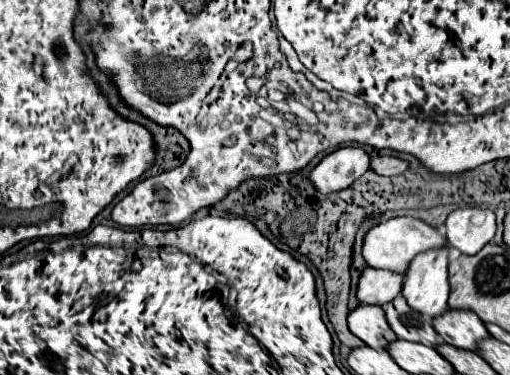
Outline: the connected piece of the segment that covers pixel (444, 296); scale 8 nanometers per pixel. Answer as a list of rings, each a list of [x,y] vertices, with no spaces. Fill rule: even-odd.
[[[447,248],[417,254],[403,282],[401,294],[405,296],[407,304],[425,316],[437,318],[449,310],[449,292]]]

